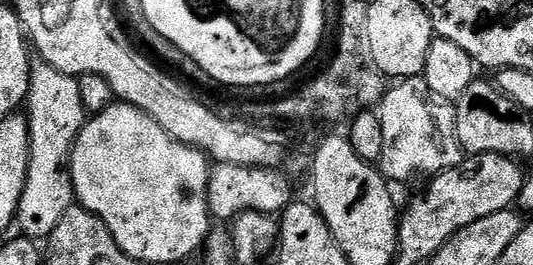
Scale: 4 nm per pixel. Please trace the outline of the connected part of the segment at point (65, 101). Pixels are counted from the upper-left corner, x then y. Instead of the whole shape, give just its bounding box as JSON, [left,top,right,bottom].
[17,53,88,240]

